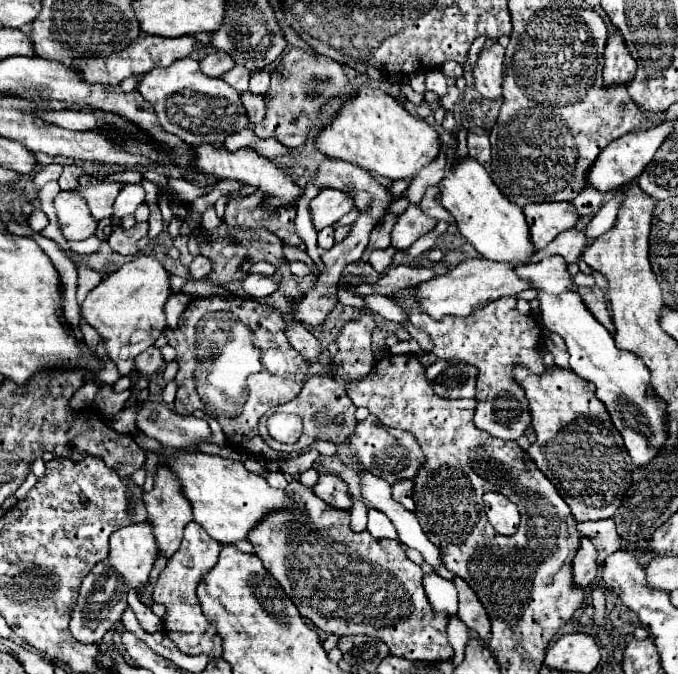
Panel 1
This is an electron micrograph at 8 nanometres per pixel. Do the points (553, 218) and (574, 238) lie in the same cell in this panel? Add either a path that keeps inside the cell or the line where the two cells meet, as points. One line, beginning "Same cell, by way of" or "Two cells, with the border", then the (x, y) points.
Two cells, with the border (535, 251), (543, 250), (558, 234), (576, 227)

